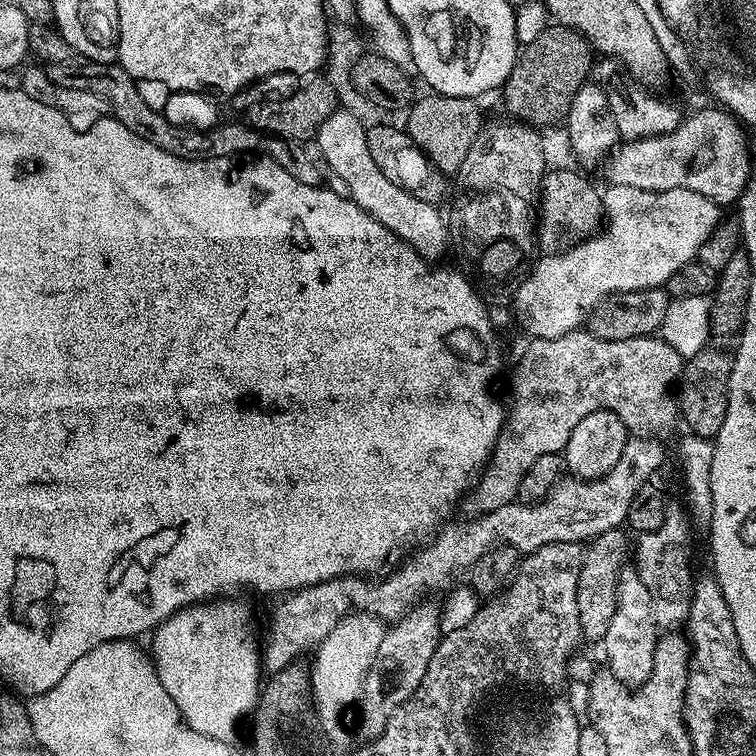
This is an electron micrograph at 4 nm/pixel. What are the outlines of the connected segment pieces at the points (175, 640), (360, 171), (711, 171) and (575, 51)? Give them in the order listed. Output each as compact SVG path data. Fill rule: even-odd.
M217 598L199 604L192 604L188 608L179 608L170 618L166 618L151 633L152 652L150 651L150 659L158 674L158 682L162 686L162 690L166 690L166 694L170 694L170 698L174 698L174 706L178 706L180 711L180 719L184 723L189 724L194 730L198 730L198 734L206 734L210 738L218 738L219 740L235 741L235 736L240 732L240 723L244 719L251 717L256 711L256 705L260 703L260 693L262 691L262 679L260 680L260 672L262 673L262 648L252 637L252 628L248 625L248 608L240 601L240 598Z
M337 110L331 112L316 132L314 144L320 147L324 155L323 163L328 163L327 171L333 176L342 178L350 188L350 197L357 206L366 210L374 219L382 222L398 238L402 238L419 256L429 261L439 261L439 256L448 248L448 228L440 217L440 208L430 202L422 202L413 192L394 186L386 174L374 162L368 145L368 128L352 112Z
M719 107L704 108L693 116L685 115L680 125L670 134L658 134L641 140L630 140L621 143L607 157L609 185L621 184L622 186L634 186L638 190L654 190L665 192L666 190L694 190L694 194L702 194L713 200L715 204L727 206L735 205L748 185L748 177L753 175L752 156L748 153L749 133L745 125L731 112Z
M548 25L534 42L523 47L514 70L502 86L507 113L538 128L558 121L561 123L567 117L574 94L589 77L592 56L592 45L580 32L564 25Z

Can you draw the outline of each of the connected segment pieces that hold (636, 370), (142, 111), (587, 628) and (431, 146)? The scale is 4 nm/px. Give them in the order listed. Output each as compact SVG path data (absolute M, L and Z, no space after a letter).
M577 330L558 338L532 338L527 342L528 349L521 354L512 372L512 405L507 405L504 429L496 440L496 451L466 496L466 504L468 500L472 514L493 512L498 510L498 506L513 503L520 495L520 483L530 466L534 466L542 454L563 453L564 447L570 442L570 434L574 434L574 426L578 426L586 414L594 414L594 410L605 408L618 414L629 433L644 438L663 437L663 432L670 431L676 422L678 424L674 389L684 372L686 358L659 335L607 340L598 338L593 332Z
M72 62L66 64L53 64L47 69L48 77L58 86L66 86L67 88L77 88L78 90L90 90L94 94L98 94L102 98L106 98L111 115L122 122L122 126L126 126L130 130L134 130L134 134L138 134L138 138L146 138L146 142L154 142L154 146L158 146L162 150L166 150L175 156L188 156L188 135L190 135L187 127L172 125L170 121L164 117L163 111L151 108L144 101L144 96L139 92L137 81L132 79L130 74L126 74L126 70L121 68L119 63L115 64L94 64L91 62Z
M611 528L587 541L584 548L582 566L578 574L578 622L580 635L585 641L603 641L616 609L616 587L621 568L625 567L630 556L630 540L623 536L620 528Z
M427 94L407 109L406 131L410 139L426 153L429 162L445 174L459 173L470 146L474 145L482 127L480 108L470 96L442 96Z

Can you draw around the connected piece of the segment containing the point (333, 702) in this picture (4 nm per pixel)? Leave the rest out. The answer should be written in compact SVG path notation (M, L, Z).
M353 610L347 616L341 616L336 621L334 630L315 649L316 662L310 666L312 677L311 703L314 705L314 715L318 727L336 748L344 748L348 744L348 732L340 719L348 707L359 701L364 689L364 679L376 655L378 646L382 646L386 628L371 612Z

